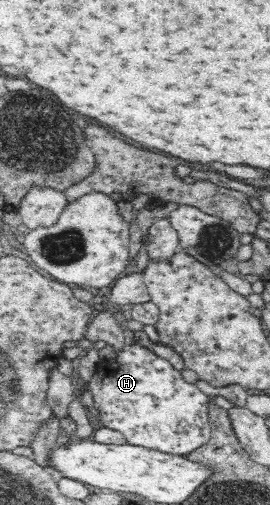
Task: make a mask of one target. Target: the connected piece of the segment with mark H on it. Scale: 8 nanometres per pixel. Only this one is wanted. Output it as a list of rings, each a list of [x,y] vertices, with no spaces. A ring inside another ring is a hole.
[[[126,345],[123,350],[117,351],[116,354],[117,356],[115,358],[109,359],[108,362],[105,362],[105,366],[107,366],[109,369],[96,370],[88,382],[88,388],[90,389],[93,397],[93,406],[98,410],[98,414],[94,417],[90,415],[90,418],[96,427],[109,427],[111,430],[123,433],[123,437],[127,439],[128,444],[179,456],[187,455],[189,452],[199,449],[201,446],[203,446],[203,444],[206,444],[210,440],[211,427],[207,408],[207,402],[209,402],[210,398],[203,394],[195,383],[187,382],[183,378],[182,372],[175,369],[167,359],[159,357],[157,354],[153,353],[153,351],[147,349],[147,347],[144,347],[143,345]]]

